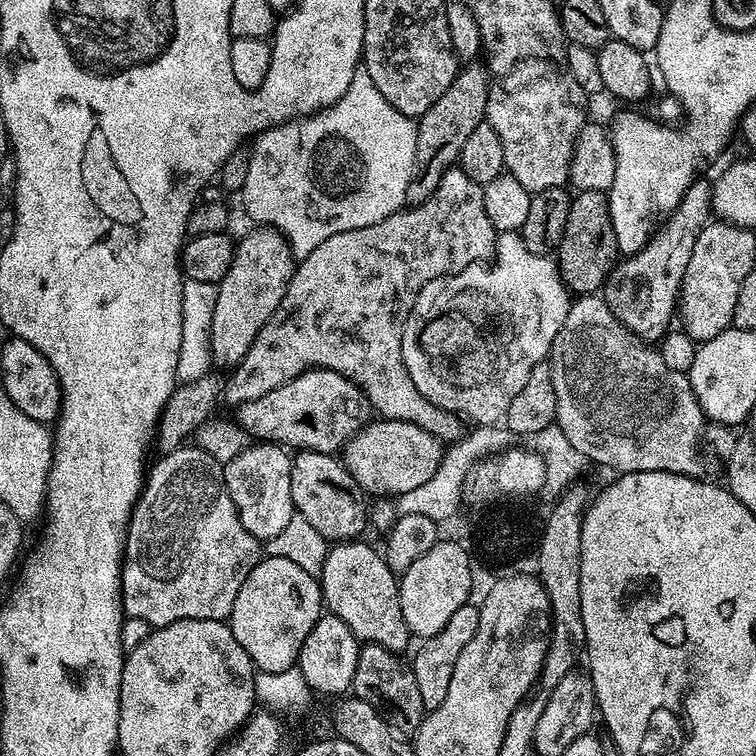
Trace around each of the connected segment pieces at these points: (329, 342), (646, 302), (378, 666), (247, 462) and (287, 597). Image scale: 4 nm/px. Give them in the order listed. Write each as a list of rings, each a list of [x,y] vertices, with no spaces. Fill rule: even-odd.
[[[453,166],[446,170],[442,182],[438,182],[438,190],[434,190],[426,202],[401,207],[374,226],[362,226],[358,230],[346,230],[342,234],[334,234],[334,238],[326,238],[322,246],[310,250],[310,254],[297,263],[278,310],[274,310],[266,326],[258,330],[254,346],[250,346],[239,364],[231,369],[232,377],[227,377],[223,399],[229,400],[232,406],[254,402],[254,398],[262,398],[262,394],[278,390],[278,386],[298,378],[311,368],[325,368],[341,372],[353,380],[367,394],[373,413],[386,420],[396,420],[394,390],[380,384],[378,368],[370,366],[372,360],[368,360],[368,346],[362,342],[366,330],[374,330],[374,322],[378,320],[376,316],[380,316],[378,306],[384,306],[390,294],[394,296],[404,288],[410,290],[410,296],[416,296],[412,292],[412,284],[418,286],[421,292],[426,282],[434,278],[453,276],[471,264],[491,261],[496,255],[497,235],[490,218],[486,218],[483,187],[458,166]]]
[[[693,180],[686,194],[682,194],[678,206],[648,244],[632,256],[623,257],[605,280],[602,289],[604,301],[610,306],[614,318],[618,318],[618,322],[622,322],[622,326],[626,326],[640,340],[657,342],[663,338],[668,323],[671,320],[673,323],[682,278],[686,274],[686,262],[690,262],[690,254],[694,254],[698,234],[702,234],[714,216],[712,196],[712,184],[708,180]]]
[[[364,644],[358,654],[358,666],[354,666],[354,682],[350,692],[355,699],[362,702],[370,702],[370,706],[378,709],[384,721],[392,727],[393,732],[397,734],[414,734],[420,728],[420,723],[425,718],[426,709],[422,706],[422,694],[418,690],[418,682],[414,682],[414,674],[407,663],[404,664],[397,653],[386,650],[377,644]]]
[[[256,442],[227,461],[223,469],[224,488],[238,510],[238,518],[242,518],[242,526],[246,526],[246,530],[261,542],[282,534],[294,514],[290,498],[292,456],[281,445]]]
[[[265,555],[254,566],[254,570],[246,574],[246,582],[242,582],[242,586],[238,589],[238,598],[234,598],[232,613],[228,616],[226,623],[231,628],[234,638],[238,638],[238,646],[246,650],[246,654],[259,671],[277,672],[297,667],[302,642],[306,642],[306,634],[314,630],[321,615],[322,597],[319,579],[306,574],[306,570],[290,562],[290,558]]]

